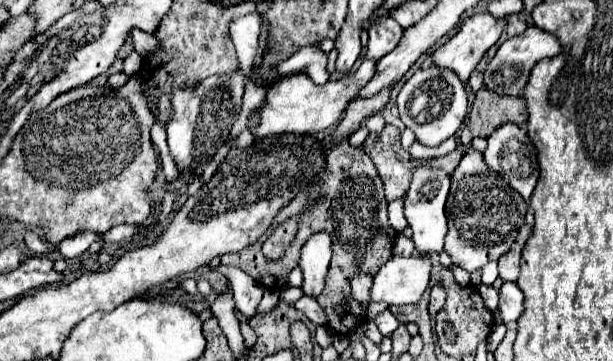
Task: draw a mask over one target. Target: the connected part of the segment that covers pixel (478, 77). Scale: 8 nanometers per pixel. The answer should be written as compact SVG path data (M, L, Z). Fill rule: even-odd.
M483 56L483 58L481 58L481 62L477 64L477 70L475 70L475 72L471 72L469 84L471 84L473 92L477 92L477 90L483 86L483 70L485 70L485 66L487 66L487 62L489 62L489 60L491 60L491 56Z

